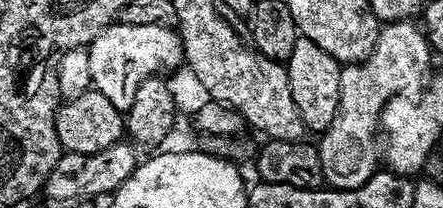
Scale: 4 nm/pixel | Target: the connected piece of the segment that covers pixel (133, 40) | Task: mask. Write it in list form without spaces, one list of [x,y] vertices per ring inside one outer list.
[[[113,24],[107,26],[87,47],[90,56],[90,76],[92,85],[114,108],[126,112],[134,104],[134,96],[142,84],[142,80],[159,75],[160,70],[172,70],[176,65],[184,62],[184,45],[180,42],[179,33],[167,26],[151,26],[150,24]]]

